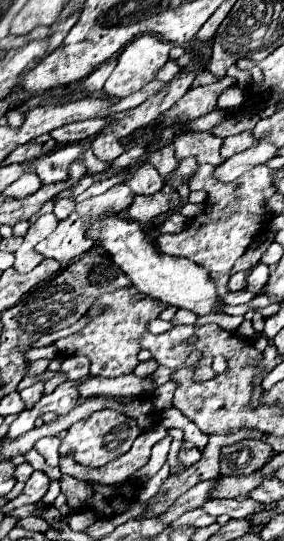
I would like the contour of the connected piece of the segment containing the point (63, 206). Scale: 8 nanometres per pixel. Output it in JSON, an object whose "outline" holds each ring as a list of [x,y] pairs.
{"outline":[[[59,199],[59,201],[55,201],[53,213],[55,213],[55,217],[59,221],[65,219],[65,217],[69,217],[69,213],[73,213],[73,211],[75,211],[75,201],[73,199]]]}

